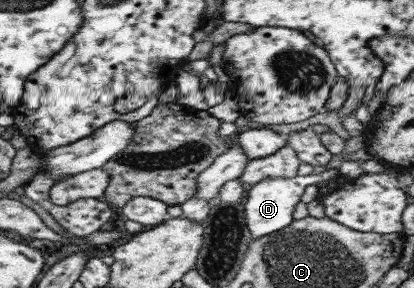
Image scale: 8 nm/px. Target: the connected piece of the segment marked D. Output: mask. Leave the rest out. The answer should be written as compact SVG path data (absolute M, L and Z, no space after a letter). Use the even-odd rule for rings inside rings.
M338 169L324 170L319 174L309 174L304 176L295 175L291 178L276 177L271 179L266 177L257 183L254 183L247 191L247 201L245 201L245 226L249 230L252 240L263 235L280 231L283 227L287 227L292 223L292 213L295 205L300 202L300 197L307 187L315 187L316 183L322 183L327 179L331 179L338 174Z

